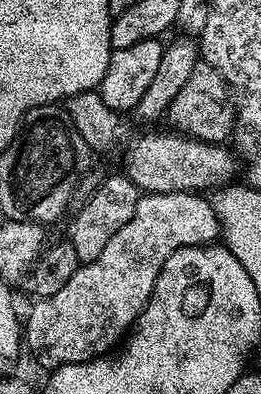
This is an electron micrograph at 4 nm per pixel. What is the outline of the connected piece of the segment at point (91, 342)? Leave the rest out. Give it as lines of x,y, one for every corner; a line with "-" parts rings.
147,193
140,199
135,207
135,215
127,223
123,223
123,227
119,227
119,231
115,231
115,236
107,243
107,247
103,247
99,259
82,263
75,271
75,275
71,275
71,280
66,283
59,291
55,291
55,295
50,297
42,297
34,300
33,310
29,313
29,318
25,317
23,321
23,341
33,352
33,357
41,365
46,365
46,370
52,371
60,367
60,365
70,365
71,363
83,363
84,361
93,361
96,357
104,357
114,348
113,344
120,342
133,328
133,322
137,320
137,316
145,309
145,304
149,302
149,296
153,293
155,283
161,274
163,263
171,256
176,249
182,249
188,245
211,245
221,237
221,224
215,215
215,211
211,207
208,196
199,193

